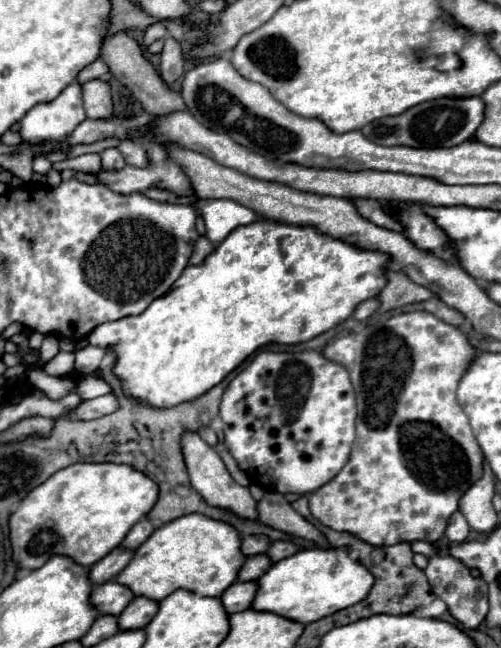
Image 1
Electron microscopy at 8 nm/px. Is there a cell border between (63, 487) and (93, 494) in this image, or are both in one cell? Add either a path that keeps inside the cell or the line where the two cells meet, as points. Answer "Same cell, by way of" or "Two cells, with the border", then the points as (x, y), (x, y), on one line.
Same cell, by way of (76, 488)

